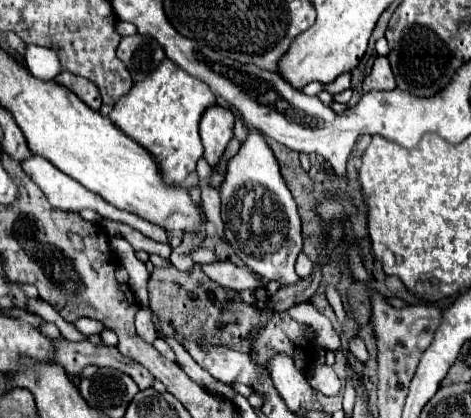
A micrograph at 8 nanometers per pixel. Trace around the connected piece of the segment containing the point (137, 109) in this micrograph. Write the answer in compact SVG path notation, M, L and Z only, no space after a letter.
M166 57L160 61L154 73L134 83L130 93L126 93L126 97L114 105L110 119L154 155L166 183L182 185L186 175L196 169L196 161L204 155L198 123L204 111L212 105L216 105L216 95L210 91L210 87L198 77L188 75Z

